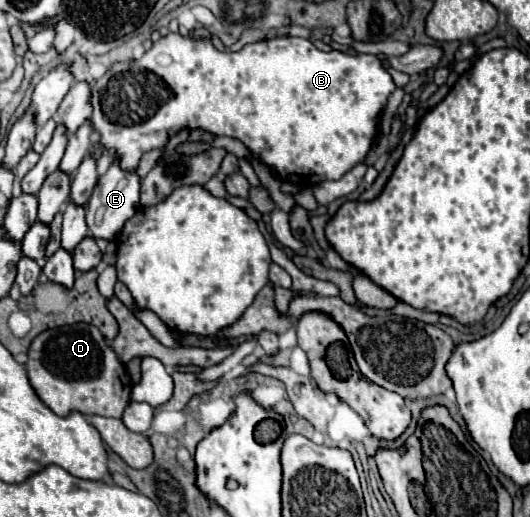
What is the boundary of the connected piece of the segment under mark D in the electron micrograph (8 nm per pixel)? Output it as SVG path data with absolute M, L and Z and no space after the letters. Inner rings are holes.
M89 323L65 325L39 333L29 347L25 369L39 399L59 417L67 417L73 411L83 415L121 417L131 401L133 383L125 365L105 341L103 333Z

